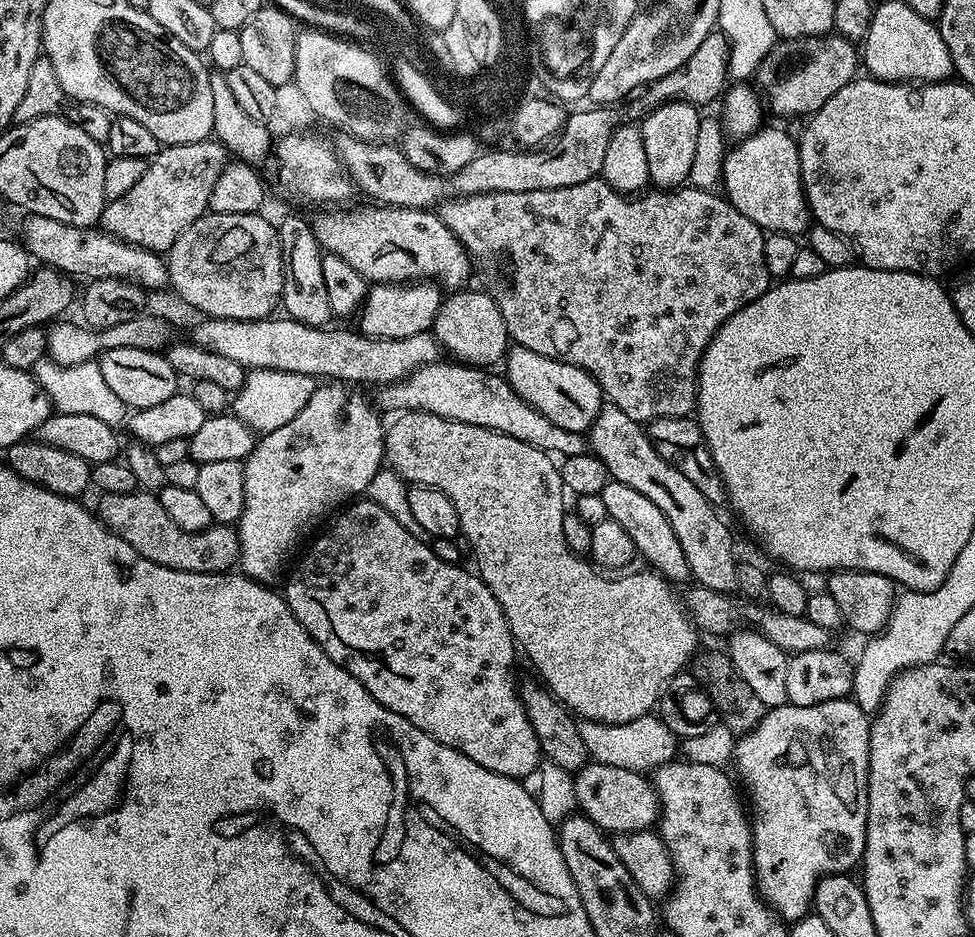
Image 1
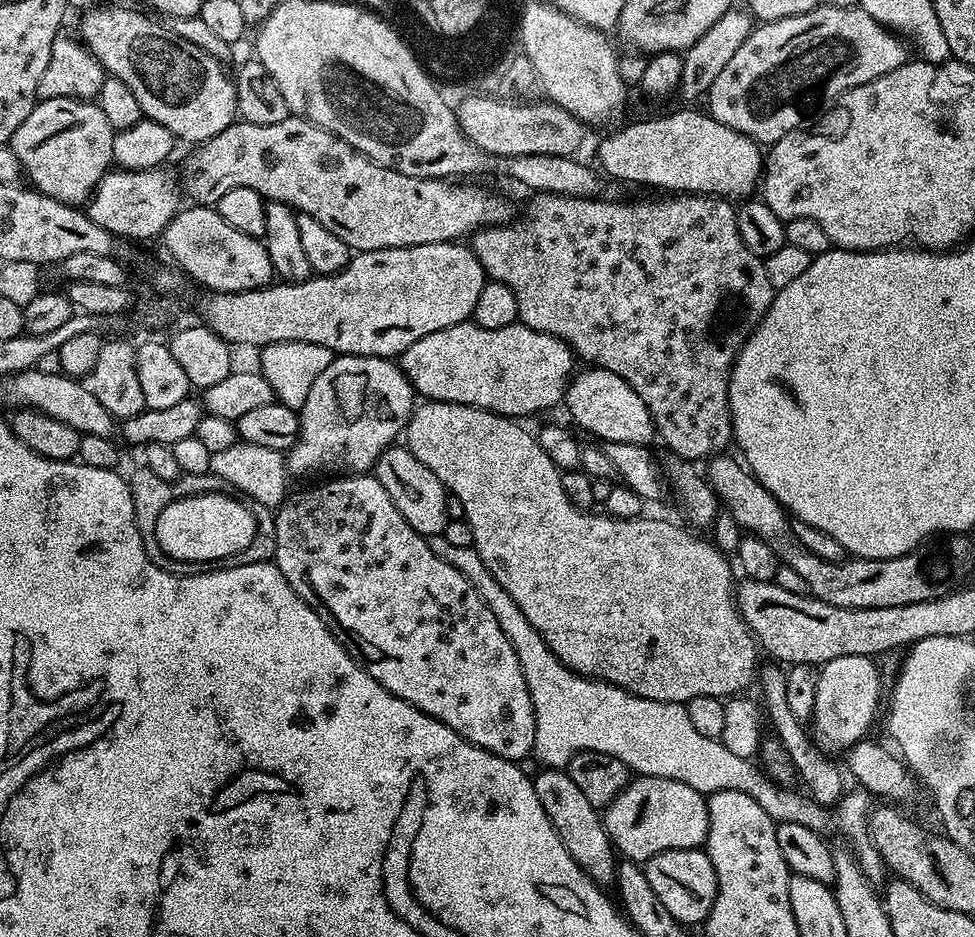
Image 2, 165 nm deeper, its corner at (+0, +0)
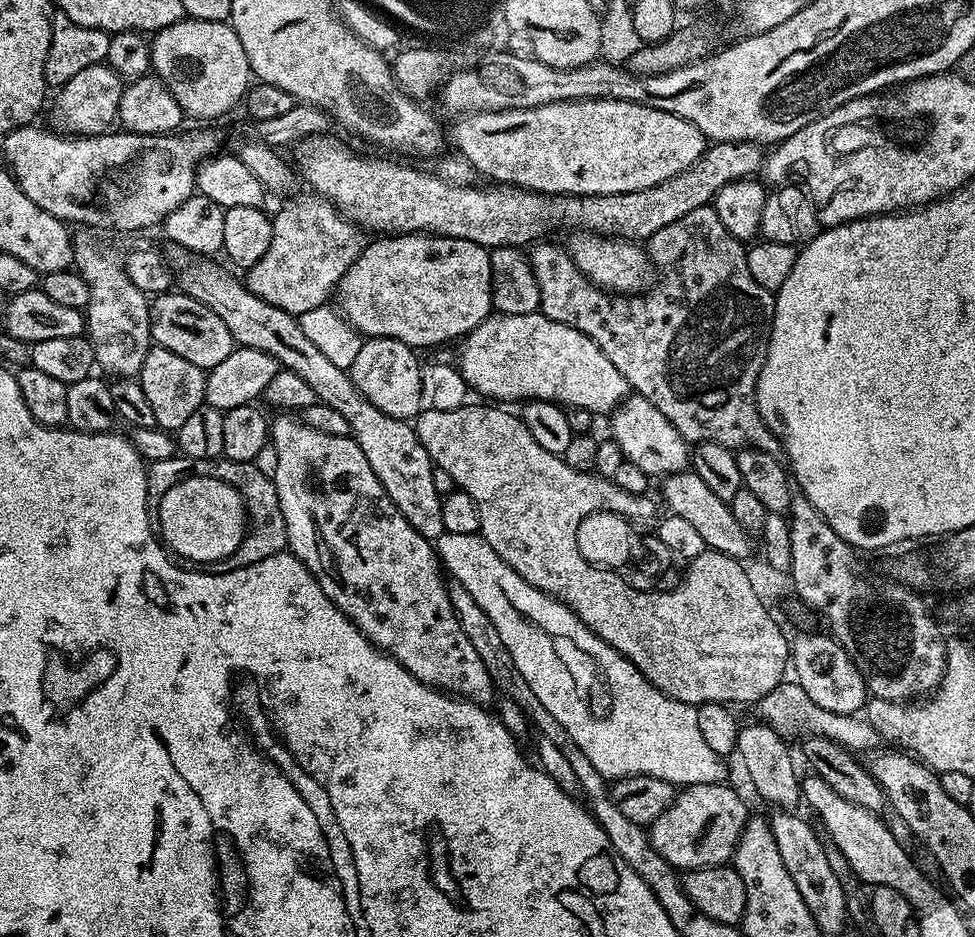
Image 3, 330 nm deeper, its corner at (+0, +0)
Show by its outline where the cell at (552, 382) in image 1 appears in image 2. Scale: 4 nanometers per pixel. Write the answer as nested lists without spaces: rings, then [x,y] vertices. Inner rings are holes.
[[[588,366],[585,372],[577,371],[573,375],[563,403],[568,404],[568,412],[576,419],[580,428],[585,428],[597,441],[617,444],[630,442],[631,444],[651,445],[654,440],[654,425],[650,418],[650,410],[646,410],[646,402],[634,394],[634,390],[618,374],[605,368]]]

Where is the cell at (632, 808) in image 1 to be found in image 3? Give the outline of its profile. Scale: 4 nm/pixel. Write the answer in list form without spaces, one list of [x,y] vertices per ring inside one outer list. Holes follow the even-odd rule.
[[[689,784],[681,787],[676,793],[676,801],[665,812],[658,814],[658,818],[647,829],[652,839],[654,850],[677,870],[691,870],[694,868],[719,868],[727,865],[736,855],[736,847],[740,841],[742,830],[746,826],[750,809],[744,805],[744,800],[730,786],[722,784]]]

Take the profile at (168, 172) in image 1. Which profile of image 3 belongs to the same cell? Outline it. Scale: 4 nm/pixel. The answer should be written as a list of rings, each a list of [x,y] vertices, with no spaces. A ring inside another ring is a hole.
[[[332,134],[323,136],[307,136],[304,140],[299,140],[294,145],[296,151],[296,160],[294,159],[294,167],[303,183],[308,184],[313,193],[321,196],[324,200],[334,205],[347,220],[359,226],[361,229],[367,230],[372,234],[431,234],[433,236],[449,236],[450,238],[462,238],[474,242],[478,246],[487,248],[520,248],[521,246],[531,245],[533,242],[539,241],[547,232],[552,232],[555,228],[568,228],[567,230],[583,230],[586,232],[597,232],[600,236],[610,236],[613,238],[623,238],[631,241],[644,242],[648,237],[662,230],[664,226],[668,226],[671,222],[678,221],[679,218],[685,217],[691,211],[707,207],[715,198],[717,192],[726,184],[734,180],[743,180],[748,177],[757,175],[764,166],[766,159],[765,151],[759,144],[752,143],[722,143],[716,142],[709,145],[703,155],[700,156],[698,162],[688,167],[682,174],[675,175],[674,178],[667,179],[666,182],[659,183],[658,186],[647,187],[646,190],[634,190],[633,192],[623,192],[622,194],[598,194],[597,196],[546,196],[543,192],[529,192],[527,188],[518,188],[515,186],[488,186],[492,188],[480,188],[481,186],[473,186],[470,184],[451,184],[441,179],[440,176],[433,174],[431,171],[422,172],[418,168],[410,168],[406,164],[394,164],[390,160],[378,160],[374,156],[359,156],[356,152],[351,152],[346,145],[336,142]]]

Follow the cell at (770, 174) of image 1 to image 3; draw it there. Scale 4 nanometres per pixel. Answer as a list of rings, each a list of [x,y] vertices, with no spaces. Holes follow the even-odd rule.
[[[563,100],[537,108],[507,108],[501,112],[473,112],[459,117],[460,120],[450,128],[450,140],[456,143],[455,151],[464,156],[476,167],[481,177],[489,176],[489,181],[499,182],[504,186],[527,188],[529,192],[543,192],[546,196],[597,196],[598,194],[622,194],[634,190],[646,190],[647,187],[658,186],[675,175],[682,174],[688,167],[698,162],[706,149],[706,138],[690,122],[678,118],[674,114],[666,114],[666,110],[654,110],[650,106],[631,104],[625,100]]]

